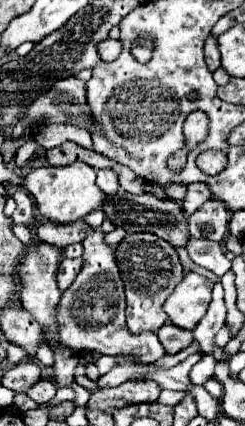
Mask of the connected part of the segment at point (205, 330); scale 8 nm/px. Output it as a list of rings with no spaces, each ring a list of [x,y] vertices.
[[[216,281],[214,283],[214,297],[212,297],[212,303],[208,307],[208,315],[194,329],[194,339],[200,343],[200,349],[204,353],[210,353],[216,359],[222,357],[222,349],[212,347],[214,345],[214,335],[224,327],[224,321],[226,321],[224,291],[222,291],[220,281]]]

